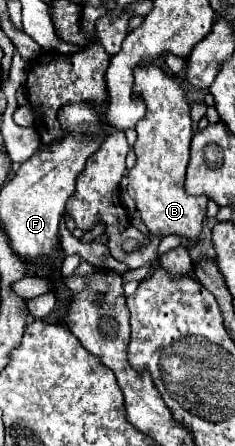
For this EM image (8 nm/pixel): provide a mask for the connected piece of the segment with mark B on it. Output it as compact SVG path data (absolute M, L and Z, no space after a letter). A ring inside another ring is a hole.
M140 65L136 67L134 77L134 95L144 99L148 113L136 125L138 141L134 143L134 153L138 159L128 171L128 195L134 199L136 211L152 235L178 235L186 241L198 241L206 219L208 197L192 197L184 189L192 141L190 105L186 103L184 91L178 83L174 83L174 79L170 79L162 69L154 65Z

